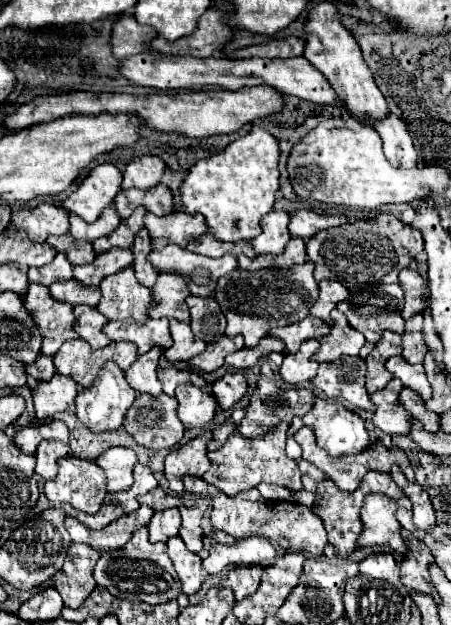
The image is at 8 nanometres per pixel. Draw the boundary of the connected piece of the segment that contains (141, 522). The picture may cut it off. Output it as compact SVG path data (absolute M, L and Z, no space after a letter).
M140 506L136 512L120 516L118 520L114 520L112 524L108 524L102 530L90 530L74 518L66 518L64 524L66 524L66 530L68 530L72 542L84 542L98 552L110 552L110 550L124 548L126 542L132 538L132 534L138 528L148 526L152 514L154 514L152 508Z

